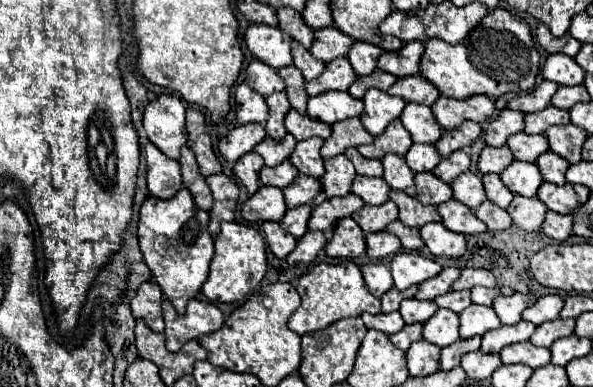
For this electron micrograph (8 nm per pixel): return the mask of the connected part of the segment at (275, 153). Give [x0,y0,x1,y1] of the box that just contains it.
[254,134,296,166]

